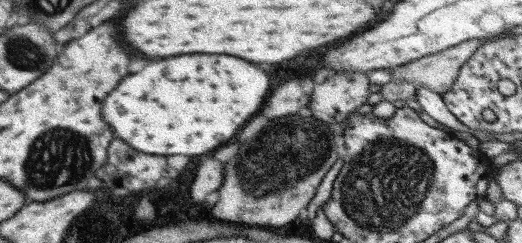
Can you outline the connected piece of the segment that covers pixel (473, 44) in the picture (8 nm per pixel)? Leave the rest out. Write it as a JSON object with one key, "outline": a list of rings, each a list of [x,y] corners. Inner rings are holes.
{"outline":[[[468,39],[444,51],[426,55],[410,63],[396,66],[392,70],[392,83],[412,83],[415,89],[426,87],[443,96],[452,89],[460,67],[476,50],[483,45],[484,39]]]}

